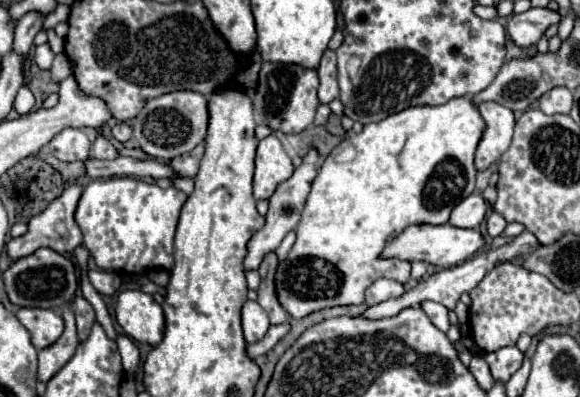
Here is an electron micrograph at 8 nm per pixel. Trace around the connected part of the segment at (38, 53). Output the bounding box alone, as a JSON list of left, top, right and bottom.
[34,43,54,69]

